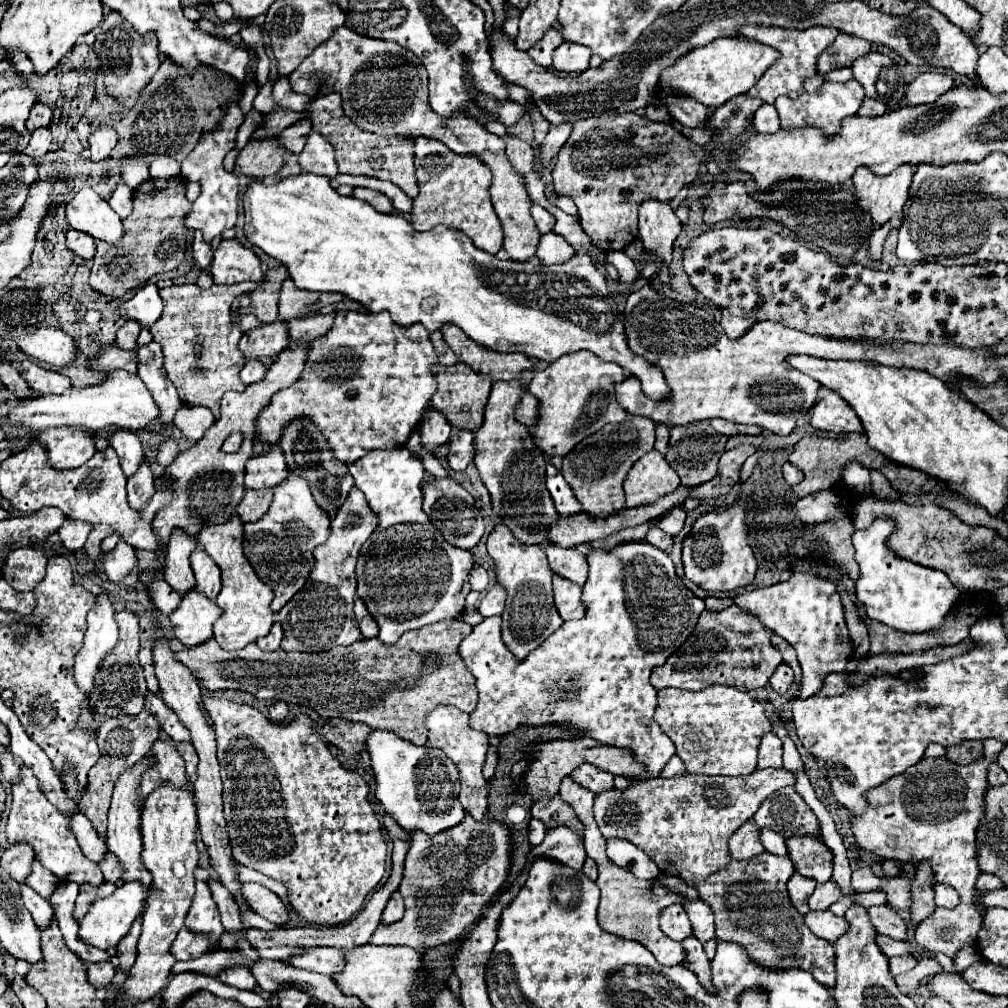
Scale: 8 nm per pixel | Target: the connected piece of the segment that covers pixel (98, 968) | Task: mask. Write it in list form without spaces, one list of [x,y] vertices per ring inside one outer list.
[[[106,961],[106,963],[94,963],[94,965],[88,967],[88,981],[94,987],[106,987],[112,981],[114,973],[116,973],[116,969],[114,969],[114,965],[110,961]]]

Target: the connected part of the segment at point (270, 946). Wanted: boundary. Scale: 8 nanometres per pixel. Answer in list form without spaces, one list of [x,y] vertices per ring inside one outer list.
[[[394,841],[394,851],[392,851],[392,873],[388,877],[388,881],[370,897],[370,901],[366,903],[366,907],[352,917],[350,921],[336,925],[336,927],[280,927],[274,929],[270,933],[266,931],[258,931],[258,929],[248,929],[244,931],[246,939],[250,941],[250,945],[260,953],[262,959],[274,959],[274,961],[288,961],[294,953],[298,953],[298,949],[314,949],[314,947],[336,947],[336,949],[354,949],[358,945],[366,945],[370,935],[374,933],[374,929],[380,925],[380,915],[390,899],[390,895],[398,889],[400,881],[402,881],[402,871],[404,871],[404,857],[408,853],[408,841]]]

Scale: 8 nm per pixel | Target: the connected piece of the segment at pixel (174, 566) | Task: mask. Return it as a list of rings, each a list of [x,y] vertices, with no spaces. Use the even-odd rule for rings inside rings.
[[[174,531],[166,547],[164,579],[166,583],[184,597],[194,589],[194,573],[190,569],[190,553],[196,549],[196,539],[182,531]]]

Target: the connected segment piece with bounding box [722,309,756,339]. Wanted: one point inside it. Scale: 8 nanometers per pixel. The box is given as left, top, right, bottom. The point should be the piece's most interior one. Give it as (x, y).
(734, 326)

